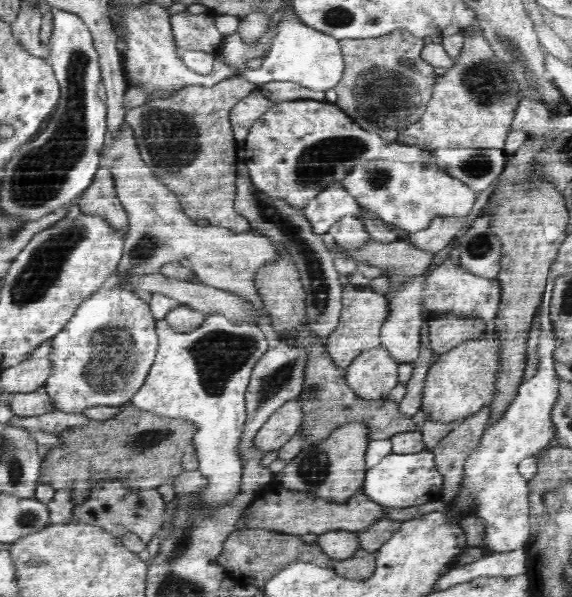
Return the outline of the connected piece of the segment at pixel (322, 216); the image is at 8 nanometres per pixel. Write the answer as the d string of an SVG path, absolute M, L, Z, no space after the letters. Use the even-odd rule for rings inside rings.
M334 182L315 195L302 213L311 222L313 233L317 235L328 233L342 217L363 217L362 206L340 182Z

